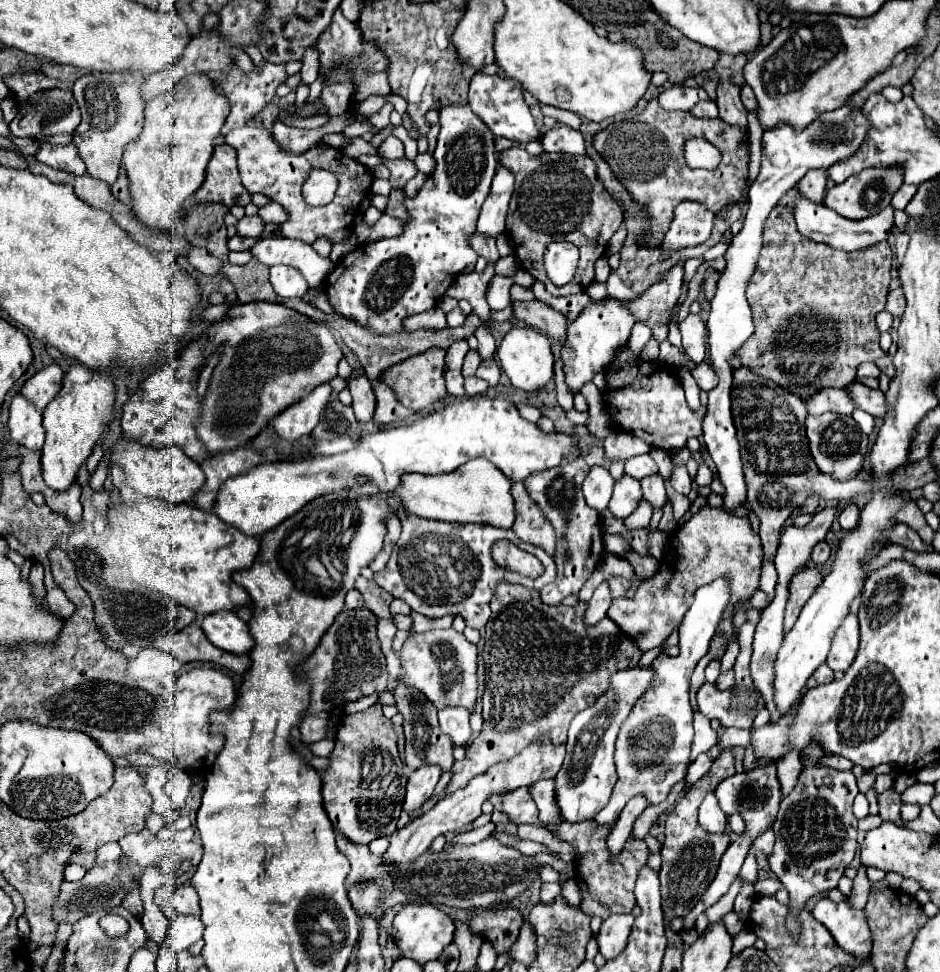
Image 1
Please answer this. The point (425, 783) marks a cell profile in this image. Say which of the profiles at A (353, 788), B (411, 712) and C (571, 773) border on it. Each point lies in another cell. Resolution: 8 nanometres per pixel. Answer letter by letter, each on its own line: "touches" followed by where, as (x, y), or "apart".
A: touches (404, 792)
B: touches (427, 764)
C: apart

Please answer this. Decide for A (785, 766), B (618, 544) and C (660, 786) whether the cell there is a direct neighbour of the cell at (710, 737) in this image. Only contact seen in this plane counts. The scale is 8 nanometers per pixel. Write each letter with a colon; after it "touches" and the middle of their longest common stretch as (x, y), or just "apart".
A: apart
B: apart
C: touches (692, 740)

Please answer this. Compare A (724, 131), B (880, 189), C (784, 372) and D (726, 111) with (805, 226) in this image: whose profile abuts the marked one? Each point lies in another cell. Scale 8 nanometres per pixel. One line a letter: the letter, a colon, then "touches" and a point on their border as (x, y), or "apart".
A: apart
B: touches (852, 219)
C: touches (826, 242)
D: apart

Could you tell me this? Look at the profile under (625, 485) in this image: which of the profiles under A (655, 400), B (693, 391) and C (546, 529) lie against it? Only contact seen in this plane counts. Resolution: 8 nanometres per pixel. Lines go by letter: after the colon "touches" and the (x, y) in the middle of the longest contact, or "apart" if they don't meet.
A: apart
B: apart
C: apart

